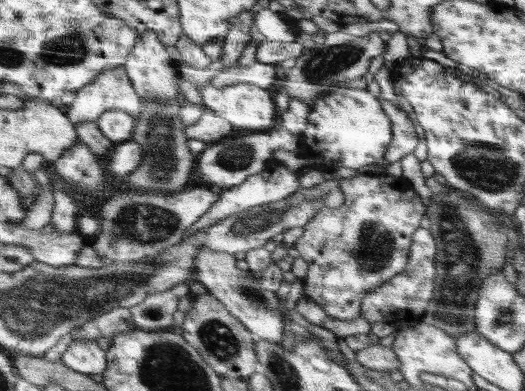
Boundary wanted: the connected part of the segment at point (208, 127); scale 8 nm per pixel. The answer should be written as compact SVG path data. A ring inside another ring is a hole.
M210 108L202 110L202 116L193 126L185 127L187 138L199 139L208 144L233 135L235 128Z

